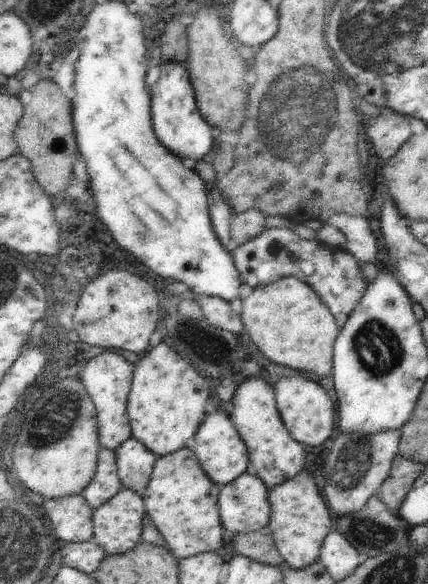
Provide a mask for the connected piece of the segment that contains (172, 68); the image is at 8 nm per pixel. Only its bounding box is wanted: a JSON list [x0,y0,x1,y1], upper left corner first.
[150,61,213,163]

